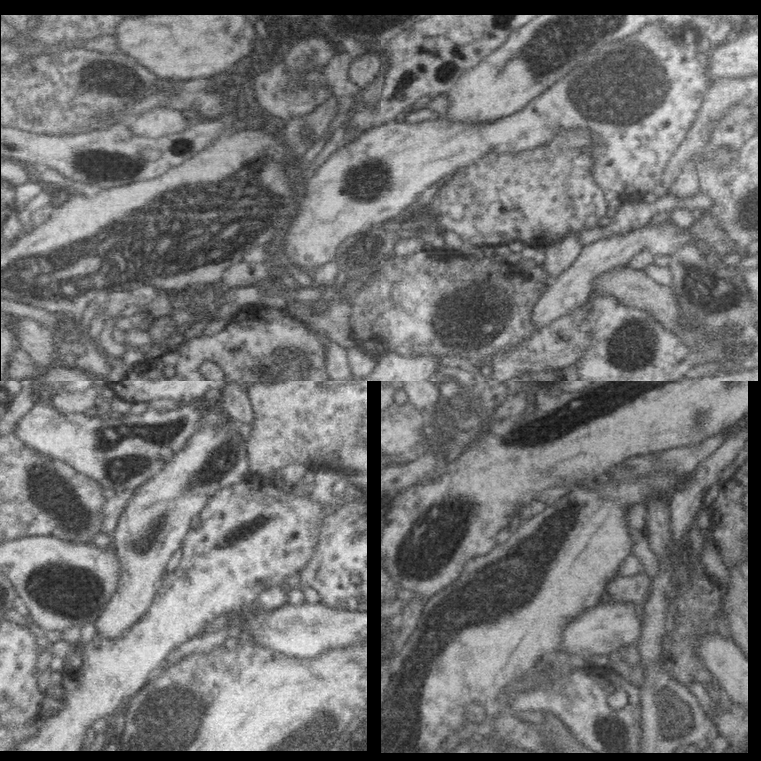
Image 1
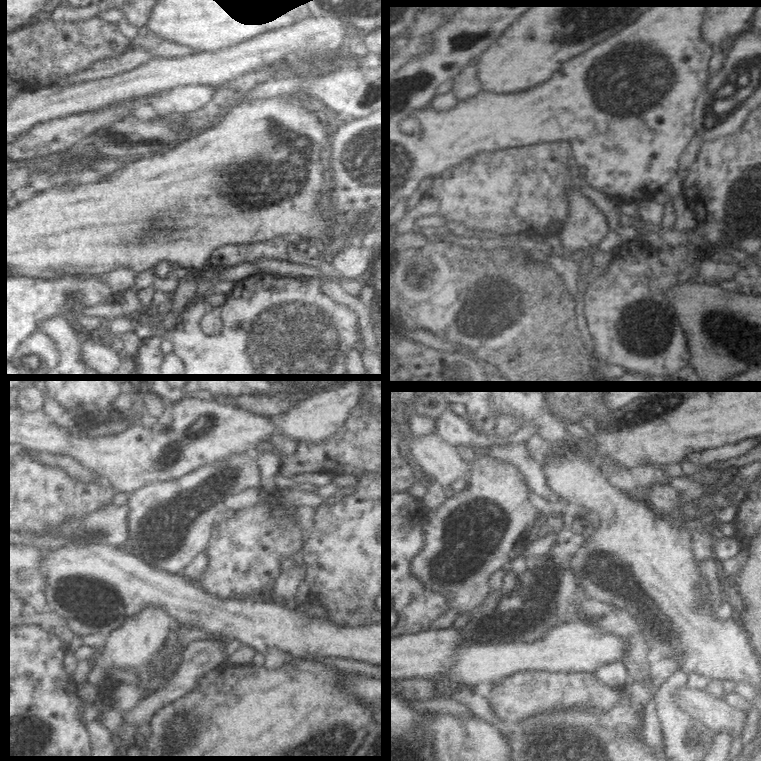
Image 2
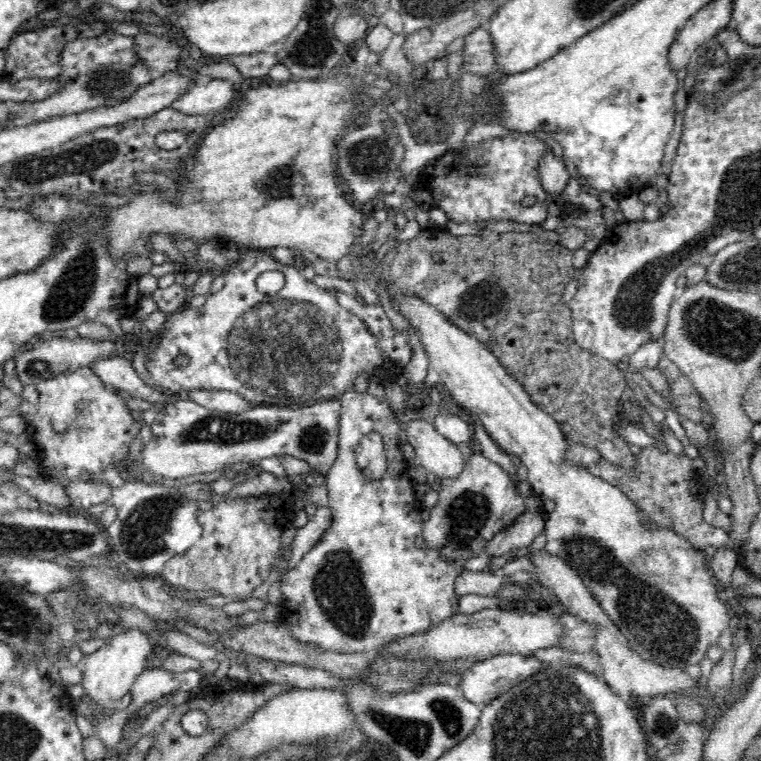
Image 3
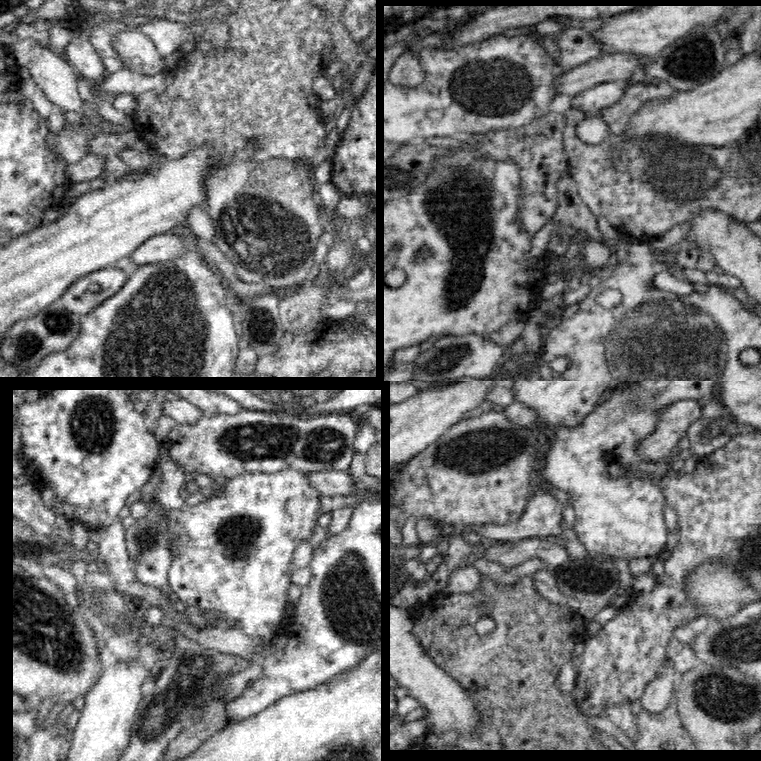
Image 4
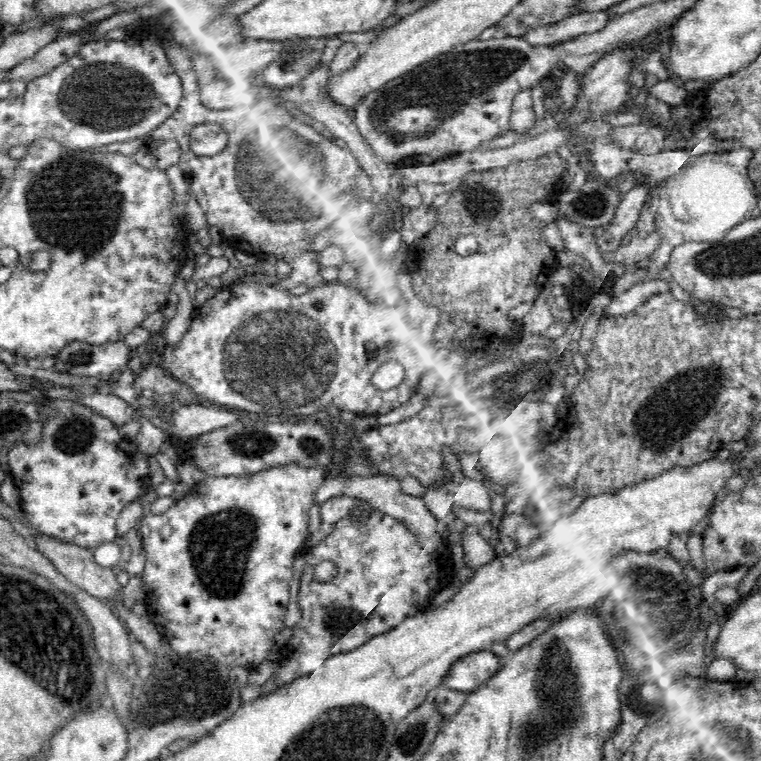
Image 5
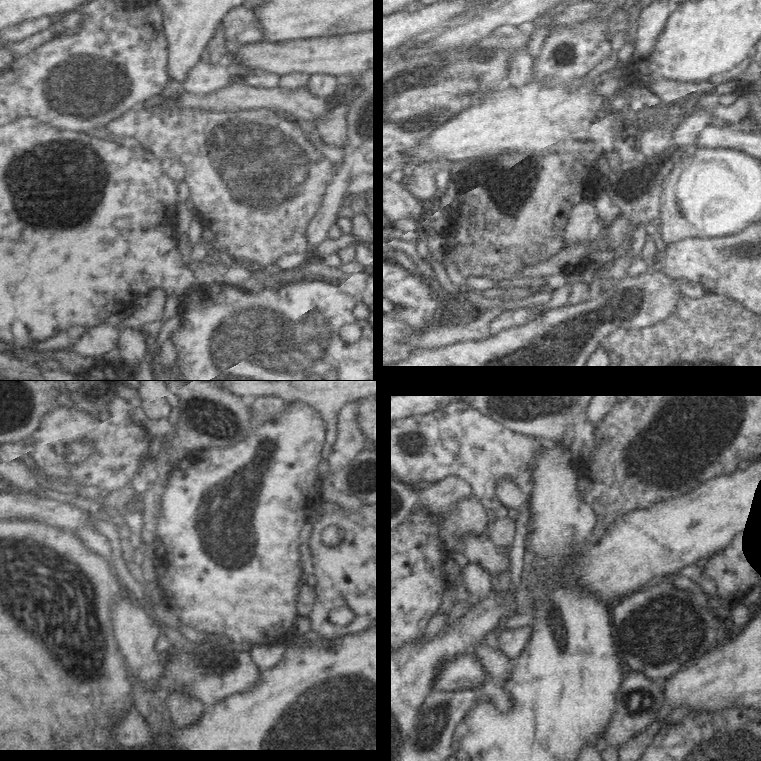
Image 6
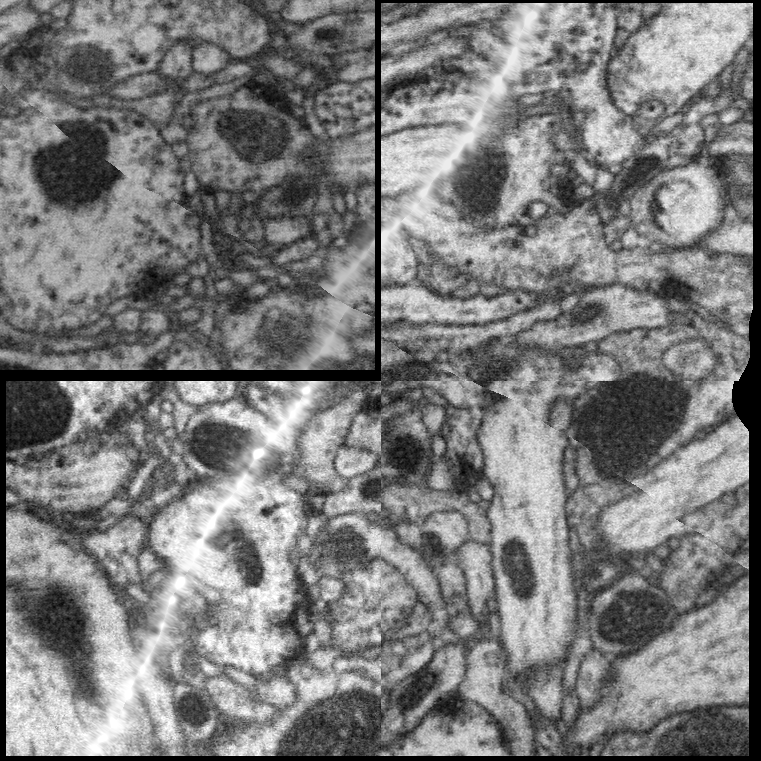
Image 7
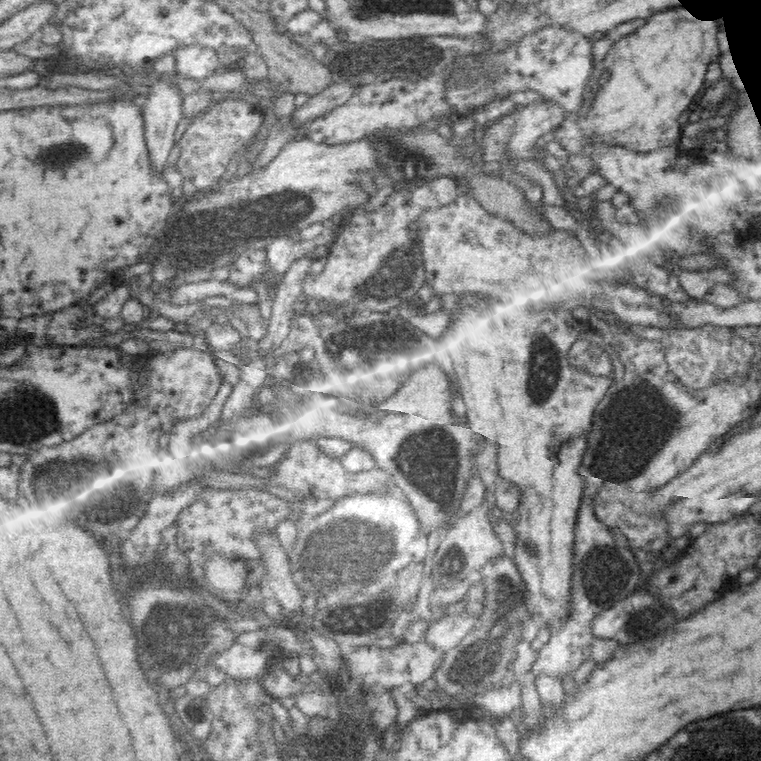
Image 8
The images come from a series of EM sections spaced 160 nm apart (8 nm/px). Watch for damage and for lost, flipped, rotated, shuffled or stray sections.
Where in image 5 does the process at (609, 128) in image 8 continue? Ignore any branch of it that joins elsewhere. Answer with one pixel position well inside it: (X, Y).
(732, 23)

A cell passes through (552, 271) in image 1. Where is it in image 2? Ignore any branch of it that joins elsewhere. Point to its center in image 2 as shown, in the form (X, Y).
(586, 226)

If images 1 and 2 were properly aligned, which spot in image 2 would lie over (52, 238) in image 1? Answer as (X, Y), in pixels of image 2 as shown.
(58, 216)

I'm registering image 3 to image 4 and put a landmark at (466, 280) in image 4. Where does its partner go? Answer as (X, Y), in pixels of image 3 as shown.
(82, 274)

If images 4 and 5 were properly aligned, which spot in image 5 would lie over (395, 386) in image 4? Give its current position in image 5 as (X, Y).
(374, 18)

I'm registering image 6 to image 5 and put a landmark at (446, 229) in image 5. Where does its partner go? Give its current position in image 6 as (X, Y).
(473, 207)

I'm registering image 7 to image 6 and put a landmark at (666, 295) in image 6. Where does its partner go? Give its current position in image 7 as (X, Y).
(637, 307)

